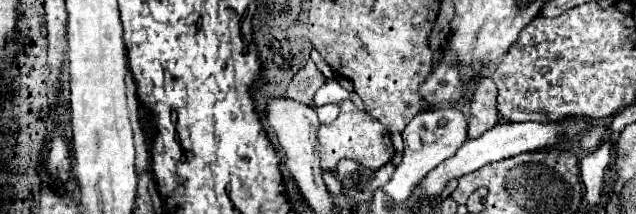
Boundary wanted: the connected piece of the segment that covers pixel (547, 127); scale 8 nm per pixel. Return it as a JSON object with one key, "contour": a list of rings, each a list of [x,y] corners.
{"contour":[[[568,118],[568,120],[562,120],[558,124],[538,124],[538,122],[522,122],[522,124],[510,124],[510,122],[504,122],[504,124],[498,124],[494,126],[492,130],[484,132],[480,138],[476,140],[466,140],[464,146],[448,160],[444,160],[440,166],[436,166],[426,178],[424,182],[416,188],[414,196],[416,198],[424,198],[424,196],[436,196],[444,190],[446,182],[450,178],[460,178],[468,172],[474,172],[490,162],[498,162],[498,160],[506,160],[506,158],[512,158],[512,156],[518,156],[518,154],[524,154],[524,152],[532,152],[532,150],[540,150],[544,146],[552,146],[560,136],[566,136],[566,138],[574,138],[574,136],[580,136],[586,128],[590,126],[590,120],[588,118]]]}

